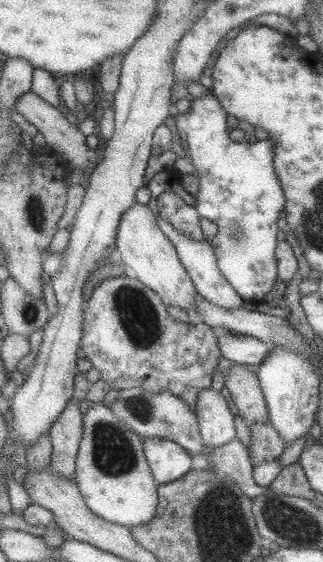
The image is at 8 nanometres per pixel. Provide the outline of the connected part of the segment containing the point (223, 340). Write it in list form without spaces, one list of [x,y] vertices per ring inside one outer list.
[[[216,331],[217,347],[221,356],[240,365],[259,365],[267,357],[269,345],[249,335],[225,334]]]

